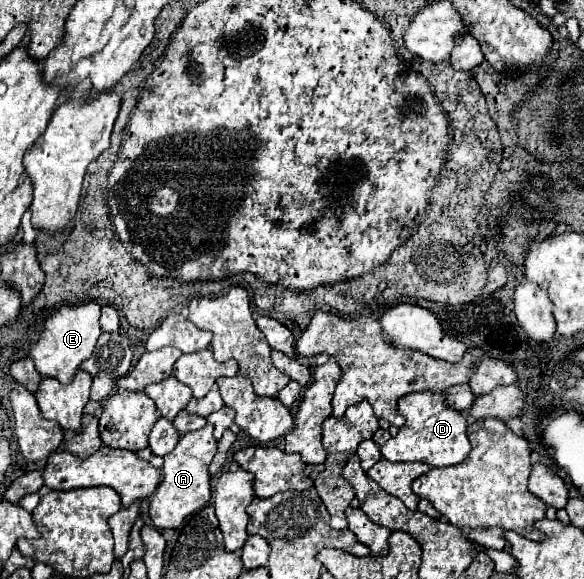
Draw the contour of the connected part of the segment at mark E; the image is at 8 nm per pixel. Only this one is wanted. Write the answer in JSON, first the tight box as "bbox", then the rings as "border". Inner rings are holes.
{"bbox":[30,301,102,383],"border":[[[96,301],[84,305],[64,305],[52,317],[48,317],[40,339],[30,349],[30,357],[34,359],[38,373],[42,377],[54,377],[62,383],[72,381],[82,361],[86,361],[92,355],[96,341],[102,333],[98,325],[98,317],[100,317],[100,303]]]}

